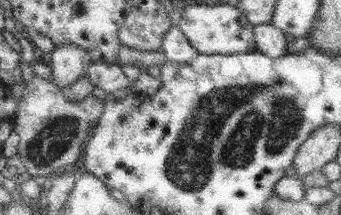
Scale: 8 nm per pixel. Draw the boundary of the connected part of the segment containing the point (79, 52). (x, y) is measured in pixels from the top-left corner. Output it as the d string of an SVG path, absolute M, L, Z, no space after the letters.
M75 43L55 46L44 59L51 67L53 83L60 88L86 76L94 62L87 50Z

